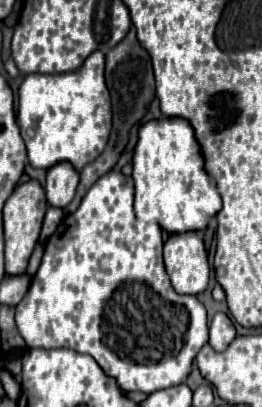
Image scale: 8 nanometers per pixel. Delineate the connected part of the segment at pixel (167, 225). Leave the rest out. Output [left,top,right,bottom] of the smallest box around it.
[132,117,222,233]

